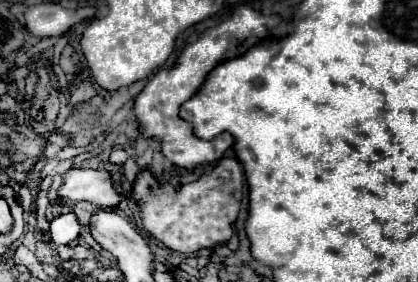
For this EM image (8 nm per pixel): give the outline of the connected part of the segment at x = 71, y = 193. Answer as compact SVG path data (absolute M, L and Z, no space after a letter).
M72 169L66 173L66 181L58 189L58 195L72 201L90 201L104 209L118 207L118 201L124 197L124 193L114 189L112 175L104 169Z

